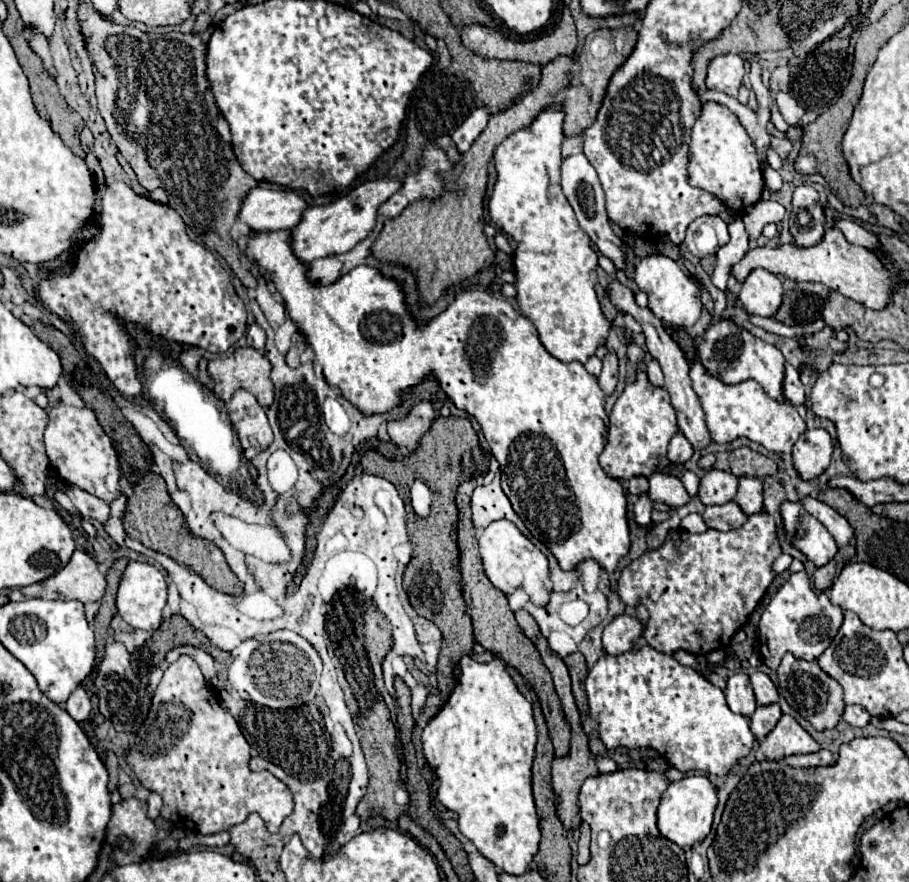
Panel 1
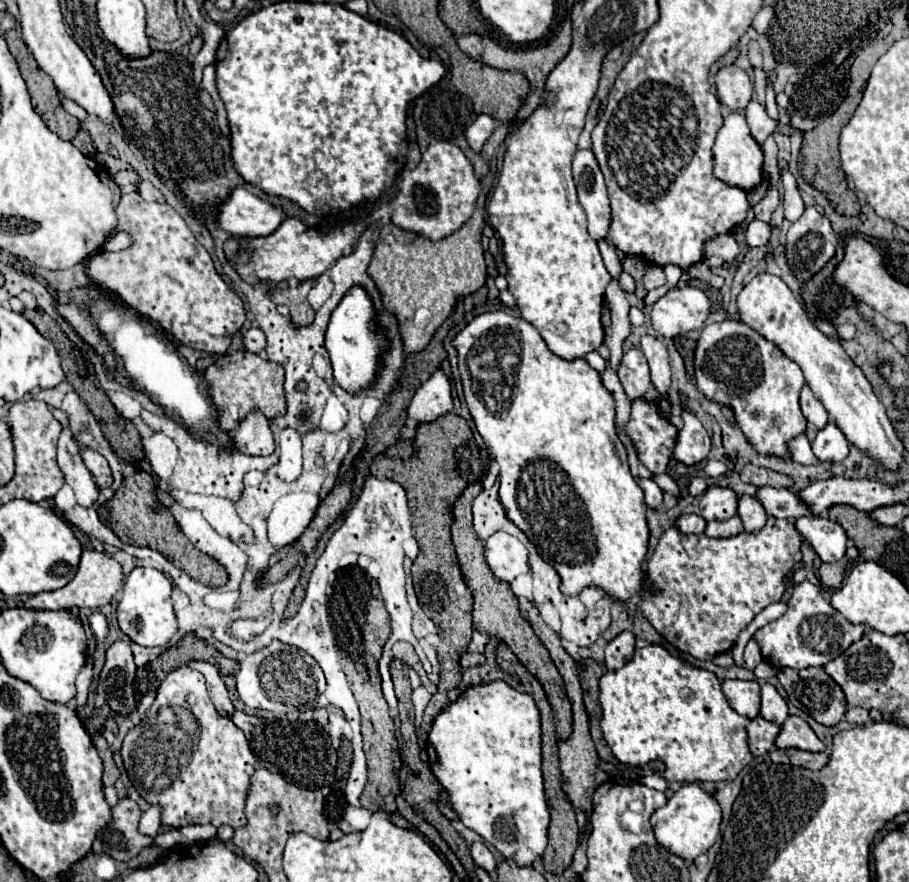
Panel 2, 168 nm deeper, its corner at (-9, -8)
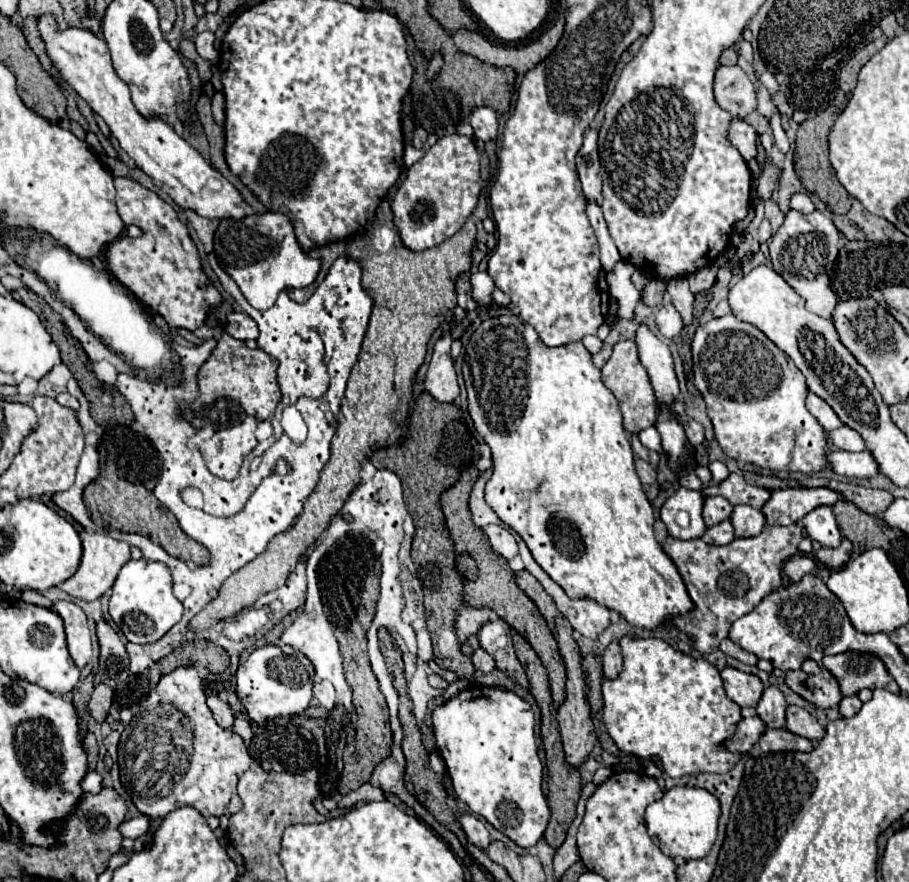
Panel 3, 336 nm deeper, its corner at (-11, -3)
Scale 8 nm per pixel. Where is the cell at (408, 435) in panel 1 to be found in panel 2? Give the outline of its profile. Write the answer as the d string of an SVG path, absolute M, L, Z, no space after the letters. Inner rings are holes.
M435 371L429 381L421 385L421 389L415 391L409 407L407 407L407 417L415 423L433 423L439 417L447 415L453 409L451 401L451 387L443 371Z

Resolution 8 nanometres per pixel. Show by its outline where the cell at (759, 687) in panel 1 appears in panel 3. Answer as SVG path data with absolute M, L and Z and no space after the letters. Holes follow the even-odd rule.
M769 686L765 688L757 704L757 714L767 724L767 728L785 728L785 708L787 708L787 702L781 690L777 690L775 686Z

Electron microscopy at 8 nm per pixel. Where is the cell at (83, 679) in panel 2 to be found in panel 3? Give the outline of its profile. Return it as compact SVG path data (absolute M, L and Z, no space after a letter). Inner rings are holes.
M59 600L53 610L61 616L63 624L65 624L65 636L67 636L67 648L71 658L75 660L75 664L79 668L83 668L91 656L93 656L93 640L91 640L91 630L87 624L87 618L83 614L83 610L73 604L73 602L65 602Z

